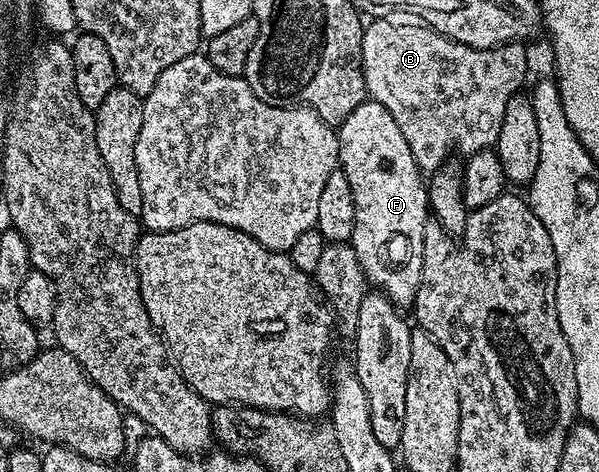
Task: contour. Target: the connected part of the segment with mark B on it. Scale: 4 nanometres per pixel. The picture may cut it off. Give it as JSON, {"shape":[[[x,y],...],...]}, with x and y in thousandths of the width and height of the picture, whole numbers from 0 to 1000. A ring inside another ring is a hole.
{"shape":[[[631,36],[609,53],[606,74],[603,140],[609,195],[621,212],[639,218],[646,235],[653,235],[705,369],[721,371],[751,328],[781,328],[828,309],[833,269],[840,269],[840,235],[846,235],[851,210],[865,203],[868,189],[863,186],[875,176],[876,153],[883,146],[876,102],[875,93],[851,91],[830,95],[825,104],[795,104],[738,78],[708,49]]]}

